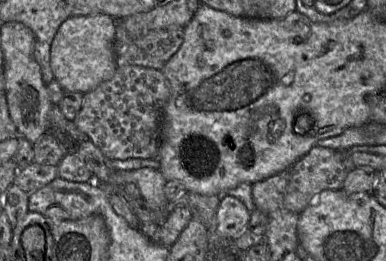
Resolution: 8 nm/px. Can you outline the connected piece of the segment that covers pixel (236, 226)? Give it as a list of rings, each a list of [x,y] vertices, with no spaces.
[[[222,195],[217,210],[217,231],[226,238],[239,238],[245,231],[251,212],[239,199]]]

